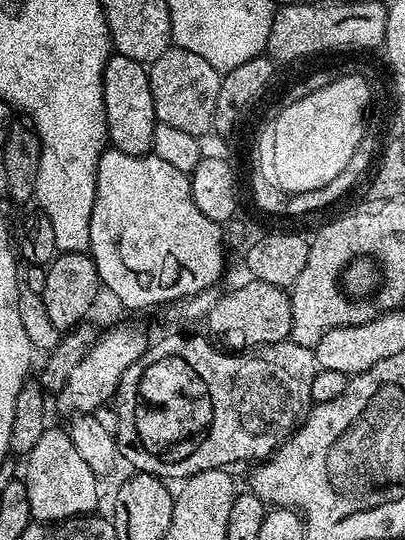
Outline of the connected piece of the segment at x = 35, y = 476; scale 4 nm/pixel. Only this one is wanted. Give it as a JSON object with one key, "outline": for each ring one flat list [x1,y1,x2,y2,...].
{"outline":[[67,428,45,429,42,439,38,439,34,446,34,451,26,455,26,461,28,466,24,469,22,480,26,487,26,495,30,495,33,522,55,523,97,512,96,504,100,501,100,493,96,490,98,478,83,461,82,455,78,455]]}

